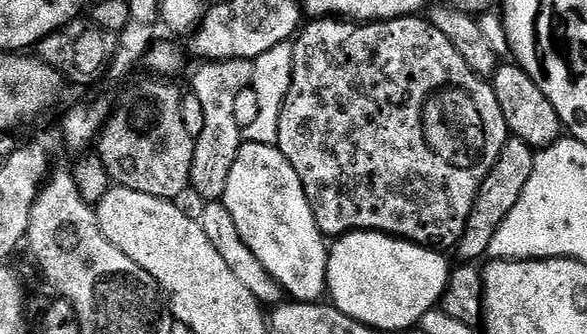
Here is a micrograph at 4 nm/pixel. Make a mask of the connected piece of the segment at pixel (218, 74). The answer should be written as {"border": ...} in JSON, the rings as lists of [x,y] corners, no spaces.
{"border":[[[216,59],[197,65],[189,90],[200,101],[200,109],[204,109],[204,130],[194,140],[190,185],[202,201],[218,201],[228,189],[228,173],[232,173],[244,142],[244,129],[236,125],[233,109],[238,94],[254,82],[254,65],[248,59]]]}

